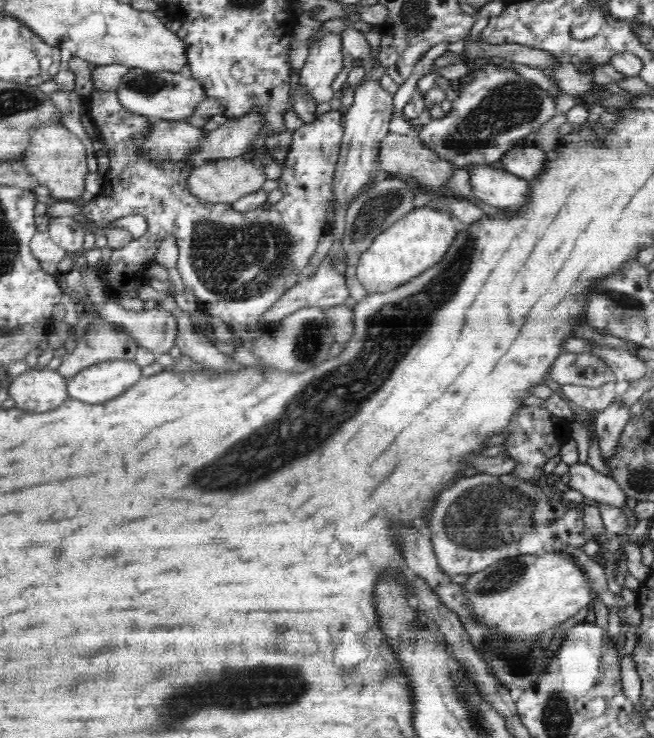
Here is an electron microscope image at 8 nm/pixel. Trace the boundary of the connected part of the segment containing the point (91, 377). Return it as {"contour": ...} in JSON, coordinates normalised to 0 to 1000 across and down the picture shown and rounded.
{"contour":[[[200,488],[159,489],[102,515],[104,539],[153,547],[193,531],[214,516],[217,497]]]}

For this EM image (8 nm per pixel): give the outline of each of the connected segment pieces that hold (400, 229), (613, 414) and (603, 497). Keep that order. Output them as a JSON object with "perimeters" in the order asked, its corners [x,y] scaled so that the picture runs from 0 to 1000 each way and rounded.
{"perimeters":[[[[653,279],[636,280],[604,298],[552,344],[544,358],[550,385],[566,398],[598,394],[673,356],[702,318],[691,301],[688,290]]],[[[946,546],[931,547],[924,556],[908,560],[910,591],[916,596],[924,626],[942,612],[948,587],[962,570],[963,561],[966,561],[965,551]]],[[[899,627],[872,630],[862,653],[870,661],[885,664],[902,682],[913,680],[942,688],[957,686],[959,669],[948,657]]]]}

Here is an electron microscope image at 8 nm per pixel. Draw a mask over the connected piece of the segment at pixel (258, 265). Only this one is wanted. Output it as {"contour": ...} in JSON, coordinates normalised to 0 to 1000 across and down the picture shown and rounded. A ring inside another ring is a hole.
{"contour":[[[144,121],[142,125],[138,125],[136,130],[131,130],[130,134],[125,136],[130,148],[135,150],[135,156],[138,156],[138,160],[144,167],[144,171],[147,171],[147,173],[153,178],[153,186],[156,186],[156,191],[159,191],[157,194],[164,201],[164,209],[167,213],[167,233],[159,240],[159,253],[156,255],[153,263],[139,272],[133,274],[127,280],[122,280],[119,274],[107,271],[83,271],[83,274],[72,282],[70,291],[73,291],[75,295],[80,295],[93,293],[112,294],[122,290],[122,293],[130,293],[133,297],[139,298],[139,301],[147,304],[147,306],[157,309],[156,306],[167,306],[168,301],[182,294],[196,293],[197,290],[216,290],[223,295],[223,301],[226,304],[223,317],[209,325],[203,324],[197,331],[193,331],[190,335],[182,336],[180,339],[171,339],[168,352],[164,356],[157,356],[148,366],[144,366],[153,379],[159,382],[165,401],[174,404],[176,407],[183,407],[187,402],[197,402],[199,400],[209,401],[208,383],[202,382],[202,379],[205,379],[203,373],[213,369],[216,375],[220,375],[216,366],[223,360],[223,355],[226,355],[226,352],[237,350],[237,344],[240,343],[240,336],[245,333],[245,329],[254,325],[254,322],[266,321],[274,339],[274,348],[269,362],[277,378],[280,379],[281,392],[297,398],[297,401],[301,404],[301,420],[307,421],[309,424],[317,424],[321,428],[338,431],[347,438],[347,443],[350,444],[350,449],[355,450],[358,459],[367,463],[382,463],[391,461],[391,458],[398,458],[398,455],[401,455],[401,453],[411,446],[407,439],[398,435],[398,428],[401,428],[407,420],[416,417],[416,413],[439,393],[443,393],[443,390],[456,385],[453,381],[454,375],[459,375],[462,363],[468,363],[468,358],[474,358],[474,350],[480,347],[483,333],[486,333],[486,328],[489,328],[489,322],[494,320],[494,310],[497,309],[495,304],[498,304],[498,298],[502,298],[502,293],[505,293],[505,280],[502,280],[502,276],[508,276],[508,241],[514,234],[521,191],[524,190],[526,154],[523,154],[520,149],[506,149],[505,152],[498,152],[498,154],[492,154],[489,160],[480,163],[474,169],[463,169],[459,175],[454,175],[448,180],[450,188],[446,192],[443,192],[440,211],[437,211],[437,217],[434,217],[434,226],[431,228],[431,238],[427,241],[427,249],[433,257],[433,267],[420,276],[407,274],[398,279],[398,282],[391,282],[391,285],[367,287],[355,280],[355,275],[352,275],[349,279],[324,276],[309,272],[291,262],[287,257],[287,245],[284,244],[287,244],[287,240],[292,238],[295,228],[289,228],[281,218],[257,217],[251,221],[234,221],[234,217],[223,217],[222,211],[217,211],[217,209],[214,209],[208,201],[205,201],[203,187],[220,186],[222,182],[226,182],[229,168],[234,163],[228,159],[220,159],[217,156],[209,156],[208,153],[193,150],[187,145],[183,136],[180,136],[176,121],[168,121],[165,125],[159,125],[159,122],[156,122],[156,125],[150,125],[150,122]]]}

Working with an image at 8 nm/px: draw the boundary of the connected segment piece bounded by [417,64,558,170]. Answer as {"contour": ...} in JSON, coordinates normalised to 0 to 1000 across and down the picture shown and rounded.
{"contour":[[[746,87],[722,96],[723,104],[691,138],[691,149],[679,160],[659,161],[638,186],[679,218],[714,230],[731,224],[760,224],[781,201],[853,154],[844,131],[786,95]]]}

